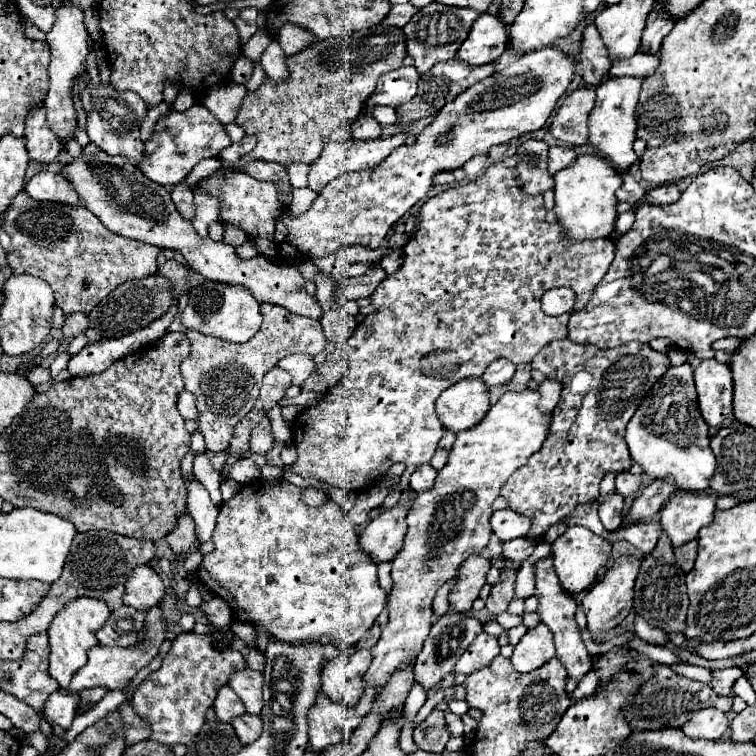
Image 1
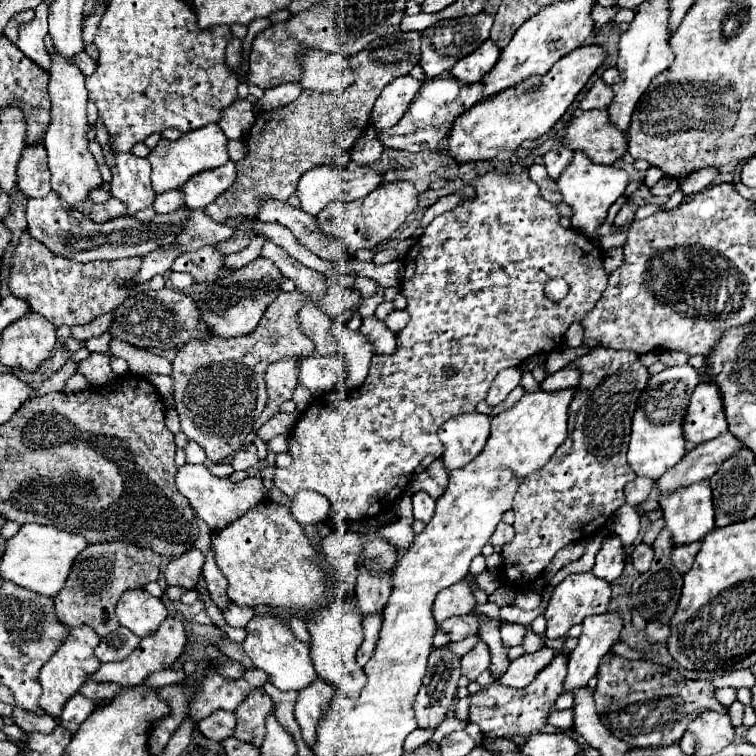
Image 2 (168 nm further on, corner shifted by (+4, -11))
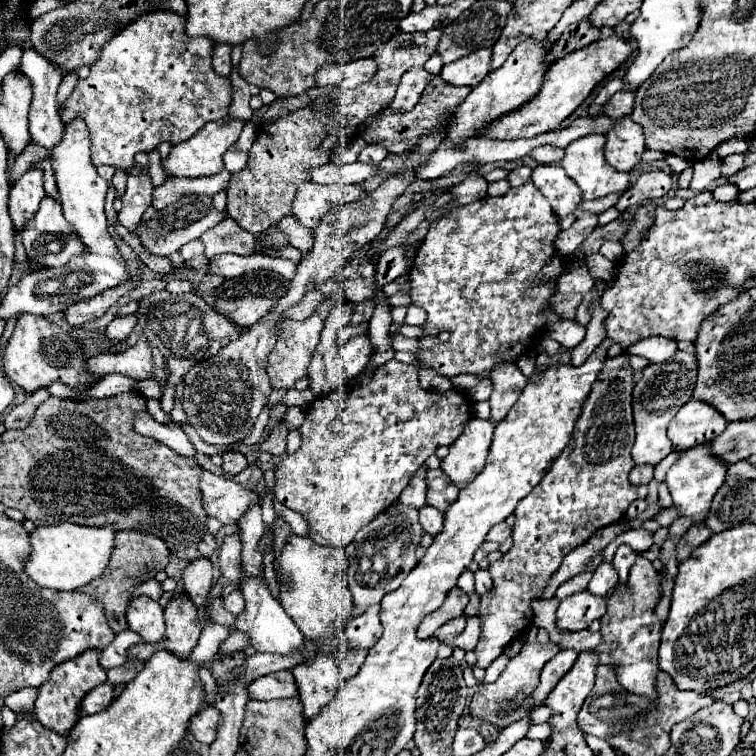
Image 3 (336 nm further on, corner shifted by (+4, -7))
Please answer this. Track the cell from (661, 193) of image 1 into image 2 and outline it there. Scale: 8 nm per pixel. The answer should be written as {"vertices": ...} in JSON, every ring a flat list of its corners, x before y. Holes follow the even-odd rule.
{"vertices":[[702,168,702,170,696,170,694,174,690,174,686,180,680,180,680,188,684,190,686,196,690,194,696,194,704,188,710,188,716,180,720,172,716,172,716,168]]}

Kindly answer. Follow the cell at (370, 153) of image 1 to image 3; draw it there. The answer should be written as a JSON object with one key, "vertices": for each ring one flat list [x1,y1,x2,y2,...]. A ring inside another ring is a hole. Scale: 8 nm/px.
{"vertices":[[304,182,296,190,292,212,310,230,316,228,324,212,332,210,336,204,348,204,360,200,366,194,362,184,332,184,322,186,314,182]]}

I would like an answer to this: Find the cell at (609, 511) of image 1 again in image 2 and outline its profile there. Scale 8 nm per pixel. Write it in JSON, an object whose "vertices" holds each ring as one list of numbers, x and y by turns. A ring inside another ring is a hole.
{"vertices":[[608,536,596,554,596,566,592,568,594,576,612,584,620,578,624,570,624,550,620,544,620,536]]}

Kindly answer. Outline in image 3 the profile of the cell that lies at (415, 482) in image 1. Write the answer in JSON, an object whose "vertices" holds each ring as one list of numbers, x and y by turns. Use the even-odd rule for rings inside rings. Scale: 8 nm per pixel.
{"vertices":[[430,504,420,508,420,524,428,534,436,536,436,532,440,532,440,528,442,528,442,520,444,520,444,516,438,508,434,508]]}

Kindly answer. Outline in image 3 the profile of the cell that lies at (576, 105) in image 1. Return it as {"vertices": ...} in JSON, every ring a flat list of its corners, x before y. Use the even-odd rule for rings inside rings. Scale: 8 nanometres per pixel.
{"vertices":[[630,116,618,118,606,132,604,156,620,172,630,172,640,162,644,150,644,132]]}

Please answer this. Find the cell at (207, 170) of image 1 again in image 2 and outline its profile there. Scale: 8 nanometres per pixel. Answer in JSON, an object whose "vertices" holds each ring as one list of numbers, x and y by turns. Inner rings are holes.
{"vertices":[[170,190,156,195,153,208,158,214,168,214,184,207,184,194,180,190]]}

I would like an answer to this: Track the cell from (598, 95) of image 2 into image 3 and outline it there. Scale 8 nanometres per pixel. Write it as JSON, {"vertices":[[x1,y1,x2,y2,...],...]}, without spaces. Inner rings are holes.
{"vertices":[[620,90,614,96,610,96,608,104,604,104,604,108,602,108,602,114,608,116,608,118,612,118,612,120,616,120,620,116,630,114,632,106,634,106,634,92]]}

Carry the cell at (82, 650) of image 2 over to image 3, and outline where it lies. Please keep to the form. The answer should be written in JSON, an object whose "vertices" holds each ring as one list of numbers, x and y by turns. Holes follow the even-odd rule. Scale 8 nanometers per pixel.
{"vertices":[[84,650,84,654,78,654,76,658,66,660,52,668,46,684,38,688,36,718,40,724,46,724,46,728,52,728,60,734,70,732,70,728,78,720,76,704,80,704,80,696,84,696,84,692,92,690,94,686,106,682,106,670,100,666,98,656,100,656,100,650]]}

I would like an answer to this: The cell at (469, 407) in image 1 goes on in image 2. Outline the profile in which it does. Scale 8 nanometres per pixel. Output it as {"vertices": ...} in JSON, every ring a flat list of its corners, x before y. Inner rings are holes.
{"vertices":[[478,412,454,416,440,428,438,436,446,446,446,452,442,454,446,470,464,468,464,464,472,462,482,452,490,436,490,416]]}

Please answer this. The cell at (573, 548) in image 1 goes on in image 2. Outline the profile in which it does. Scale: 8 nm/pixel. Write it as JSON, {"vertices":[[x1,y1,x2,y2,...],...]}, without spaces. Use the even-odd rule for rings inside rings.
{"vertices":[[592,572,568,576,564,582,560,582,554,588,554,594,546,606,546,614,544,614,548,622,546,638,564,638,568,630,574,624,580,624,584,618,608,612,608,604,610,604,610,584,608,582,596,578]]}

